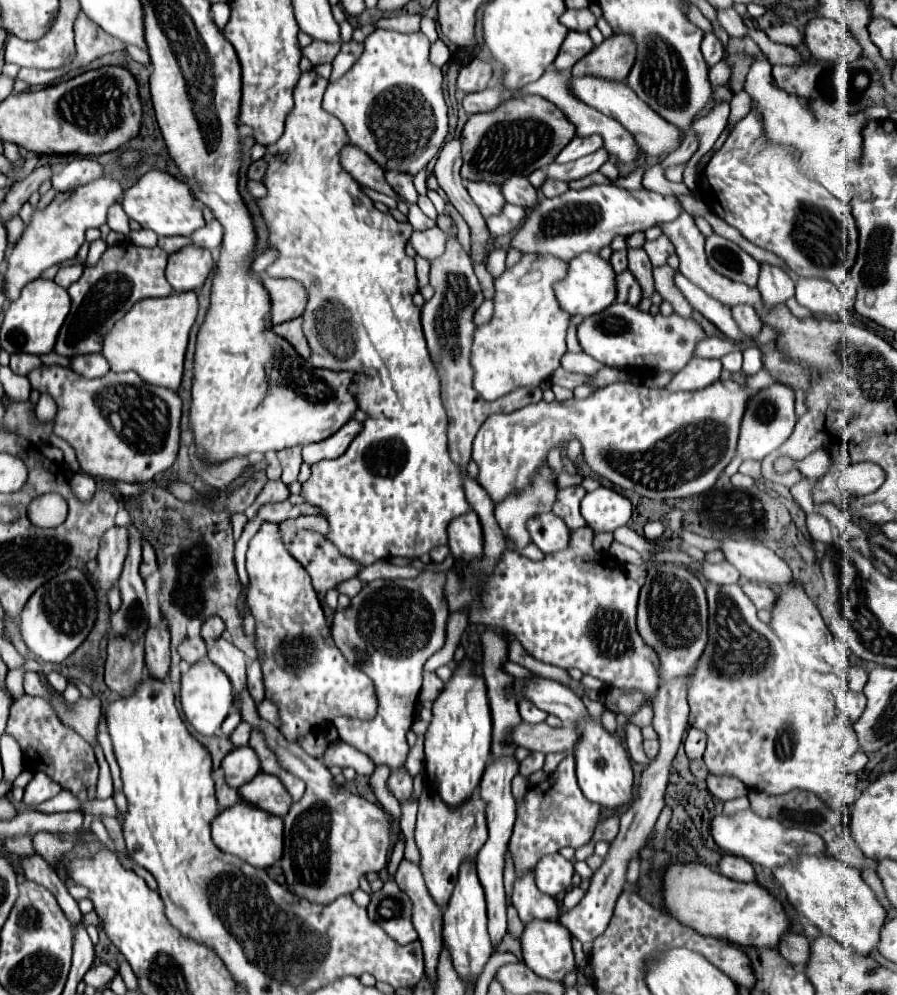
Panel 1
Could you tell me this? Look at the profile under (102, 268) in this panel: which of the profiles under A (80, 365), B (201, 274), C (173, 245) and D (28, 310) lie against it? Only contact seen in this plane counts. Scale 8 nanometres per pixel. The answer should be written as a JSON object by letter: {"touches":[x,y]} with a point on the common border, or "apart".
{"A":{"touches":[85,353]},"B":{"touches":[165,275]},"C":{"touches":[162,250]},"D":{"touches":[64,319]}}

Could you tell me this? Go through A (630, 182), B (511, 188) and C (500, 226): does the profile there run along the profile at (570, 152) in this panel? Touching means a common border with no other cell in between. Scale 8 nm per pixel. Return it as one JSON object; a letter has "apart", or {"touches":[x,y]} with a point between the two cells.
{"A":"apart","B":"apart","C":"apart"}

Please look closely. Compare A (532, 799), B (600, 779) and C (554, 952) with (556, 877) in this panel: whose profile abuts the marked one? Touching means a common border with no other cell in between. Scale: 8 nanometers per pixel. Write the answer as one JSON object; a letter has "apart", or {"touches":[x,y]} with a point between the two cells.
{"A":{"touches":[543,857]},"B":"apart","C":"apart"}

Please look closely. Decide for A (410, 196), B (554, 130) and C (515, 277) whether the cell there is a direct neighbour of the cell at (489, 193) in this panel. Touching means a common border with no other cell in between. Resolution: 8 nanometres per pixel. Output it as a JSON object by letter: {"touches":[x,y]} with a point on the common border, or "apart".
{"A":"apart","B":{"touches":[483,181]},"C":"apart"}

